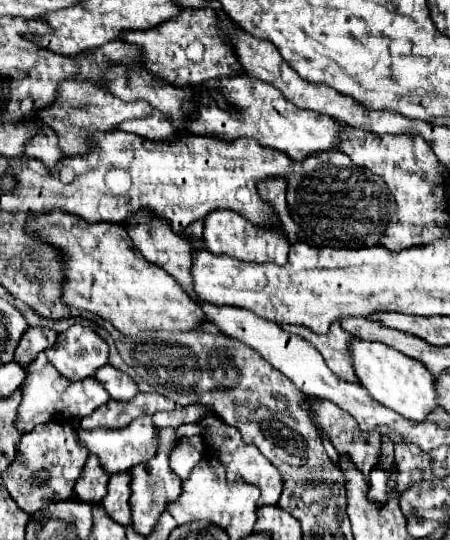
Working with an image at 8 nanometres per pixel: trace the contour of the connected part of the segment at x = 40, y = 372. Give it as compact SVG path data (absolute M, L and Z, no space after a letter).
M39 353L39 357L29 365L29 373L23 383L23 401L19 405L17 427L19 431L29 433L31 429L47 421L77 421L91 415L109 399L111 397L107 395L107 391L93 377L87 377L83 381L69 381L47 361L45 353Z

